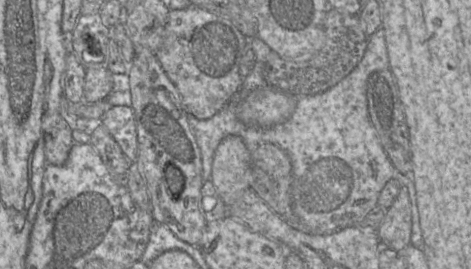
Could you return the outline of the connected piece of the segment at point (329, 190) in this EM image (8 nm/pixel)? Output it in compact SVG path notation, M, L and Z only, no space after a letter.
M378 28L369 36L362 59L347 76L324 92L297 97L291 117L284 123L269 128L246 125L235 113L238 99L244 98L255 89L267 86L263 78L263 66L271 49L258 37L248 41L255 54L255 64L250 74L242 80L237 94L209 119L200 120L192 115L187 118L200 150L203 181L210 181L215 150L226 136L241 137L250 153L262 143L275 144L287 153L291 161L291 202L294 214L308 228L309 234L325 235L359 225L378 205L378 198L385 184L395 179L408 189L412 216L411 245L423 249L413 180L410 175L405 175L394 167L378 140L368 113L367 80L372 73L389 69L383 28Z

